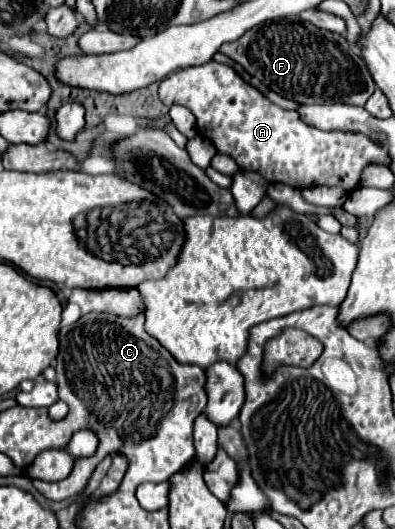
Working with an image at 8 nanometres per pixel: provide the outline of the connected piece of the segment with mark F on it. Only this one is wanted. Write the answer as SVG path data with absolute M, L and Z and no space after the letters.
M295 18L267 20L247 30L239 40L219 48L277 94L299 104L347 102L363 106L375 90L367 64L349 46L347 38Z

